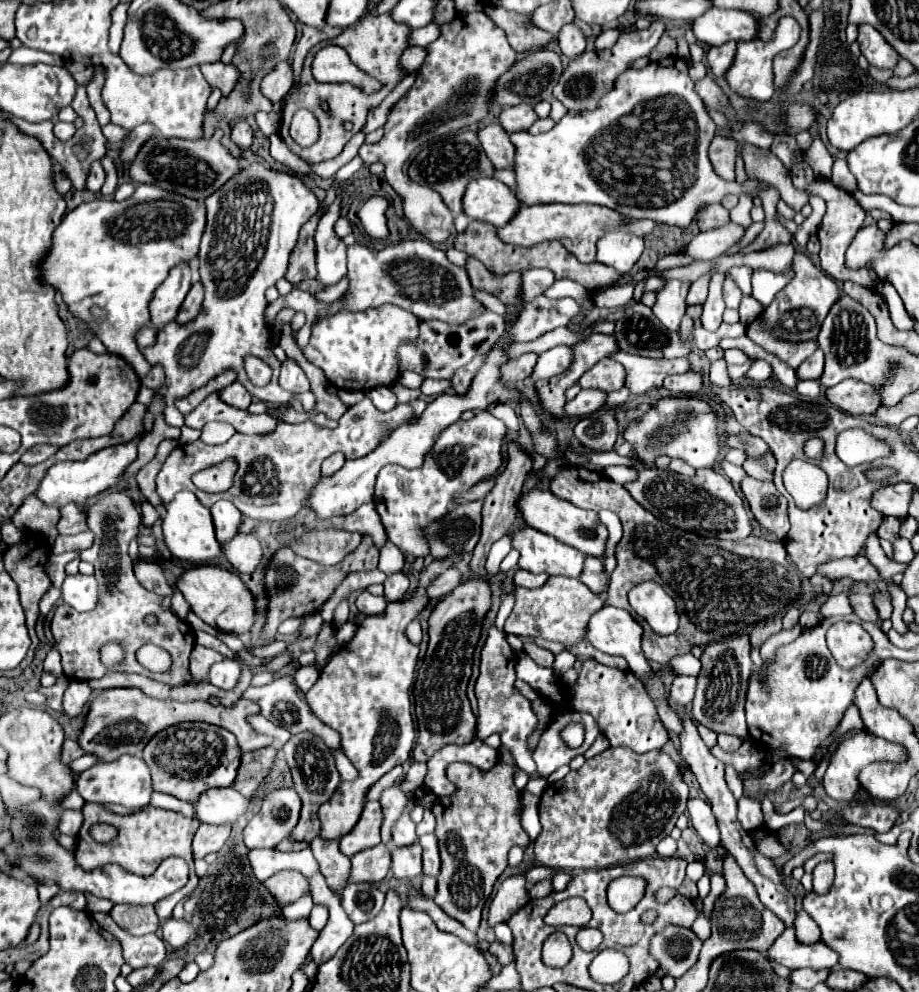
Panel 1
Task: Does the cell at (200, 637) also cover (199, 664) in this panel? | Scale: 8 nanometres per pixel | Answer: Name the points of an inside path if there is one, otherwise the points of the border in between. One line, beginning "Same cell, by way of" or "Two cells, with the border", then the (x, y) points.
Two cells, with the border (195, 644), (202, 645), (206, 648), (214, 649), (215, 651), (222, 653), (226, 658)

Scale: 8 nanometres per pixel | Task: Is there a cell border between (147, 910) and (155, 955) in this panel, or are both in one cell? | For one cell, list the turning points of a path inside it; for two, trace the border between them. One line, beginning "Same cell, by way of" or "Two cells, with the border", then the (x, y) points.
Two cells, with the border (109, 913), (114, 922), (123, 931), (129, 932), (131, 935), (143, 936), (149, 933), (159, 933)

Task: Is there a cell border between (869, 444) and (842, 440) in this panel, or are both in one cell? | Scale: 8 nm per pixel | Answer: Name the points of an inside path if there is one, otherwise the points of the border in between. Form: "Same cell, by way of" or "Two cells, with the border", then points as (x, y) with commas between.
Same cell, by way of (855, 446)

